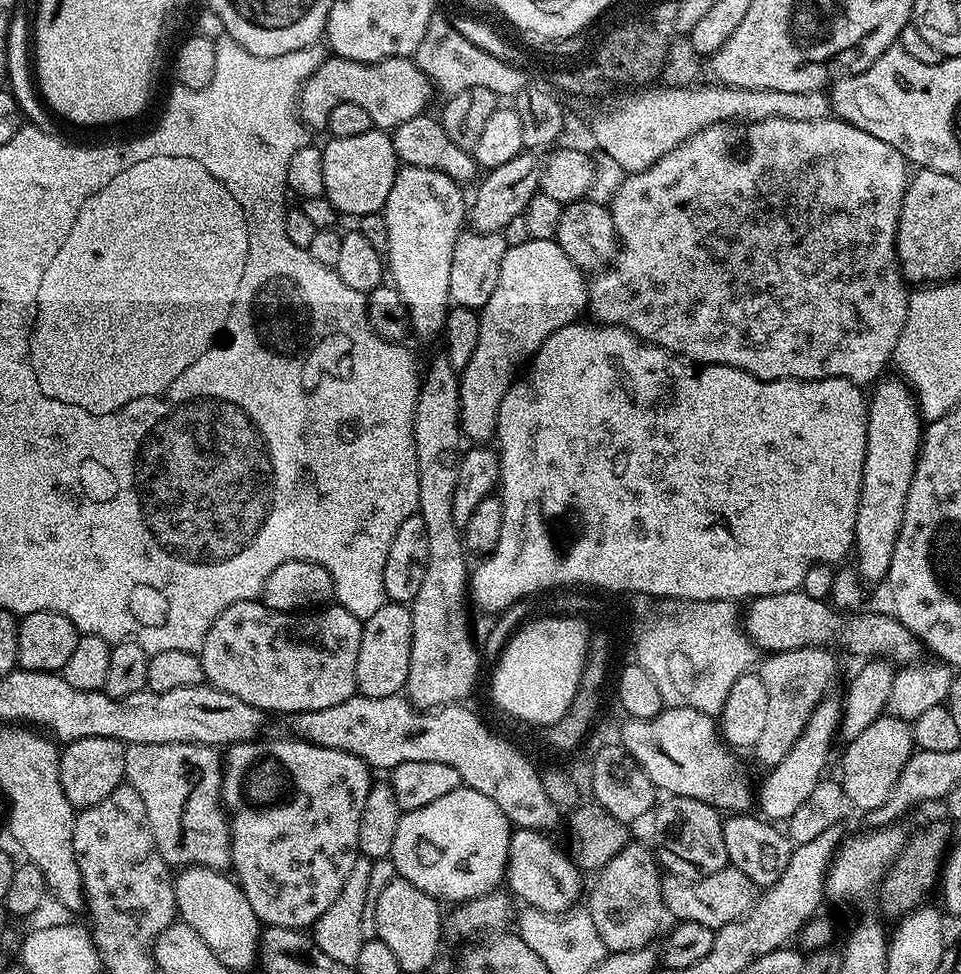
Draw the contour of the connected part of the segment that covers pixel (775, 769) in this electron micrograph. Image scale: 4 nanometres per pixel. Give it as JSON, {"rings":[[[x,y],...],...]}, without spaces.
{"rings":[[[826,698],[810,714],[802,734],[790,746],[790,754],[782,758],[770,769],[767,769],[764,785],[758,788],[758,809],[759,815],[769,822],[786,822],[806,802],[808,795],[818,786],[818,782],[825,779],[828,768],[828,759],[832,756],[832,743],[837,743],[840,735],[840,713],[842,704],[839,699]]]}

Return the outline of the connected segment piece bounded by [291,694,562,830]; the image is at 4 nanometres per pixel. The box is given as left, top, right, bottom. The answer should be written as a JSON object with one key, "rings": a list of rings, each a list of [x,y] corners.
{"rings":[[[357,694],[346,702],[338,702],[338,706],[326,706],[326,710],[295,713],[291,717],[291,731],[301,740],[309,740],[311,744],[354,754],[365,760],[373,770],[391,770],[402,762],[446,762],[446,766],[454,766],[454,770],[458,770],[463,787],[478,790],[478,794],[486,794],[486,798],[490,798],[500,807],[509,824],[516,828],[552,830],[548,828],[554,827],[560,816],[562,820],[562,812],[544,793],[541,769],[536,769],[528,761],[527,754],[519,752],[506,737],[491,732],[480,721],[478,713],[464,707],[468,706],[457,702],[435,710],[421,710],[400,694],[386,698],[370,698]]]}

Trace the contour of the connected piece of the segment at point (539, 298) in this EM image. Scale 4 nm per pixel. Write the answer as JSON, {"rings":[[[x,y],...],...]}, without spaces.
{"rings":[[[529,238],[521,245],[514,245],[506,250],[506,258],[502,258],[502,271],[498,274],[498,286],[494,286],[494,294],[490,294],[490,302],[486,302],[486,306],[479,309],[478,346],[474,346],[474,354],[470,362],[463,372],[459,373],[460,430],[465,441],[472,440],[468,442],[476,446],[484,446],[495,437],[498,406],[502,406],[502,398],[510,390],[518,373],[536,355],[542,342],[546,342],[546,338],[554,334],[554,330],[579,321],[587,307],[588,280],[585,273],[574,261],[566,258],[562,246],[558,246],[555,239]]]}

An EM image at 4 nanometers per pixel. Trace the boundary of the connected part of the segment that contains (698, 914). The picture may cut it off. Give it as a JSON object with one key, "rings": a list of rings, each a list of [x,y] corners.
{"rings":[[[731,866],[704,876],[701,880],[683,880],[681,876],[668,874],[661,879],[660,885],[669,917],[677,916],[675,919],[680,922],[701,923],[713,930],[743,918],[758,899],[756,885],[746,878],[746,874],[742,874],[742,870]]]}

